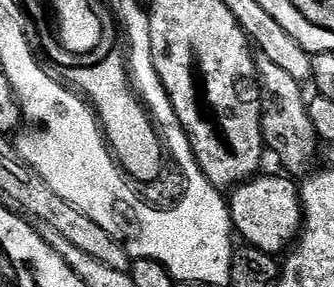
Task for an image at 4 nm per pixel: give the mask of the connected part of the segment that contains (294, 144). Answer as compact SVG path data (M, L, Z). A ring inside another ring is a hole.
M261 58L260 63L260 79L264 82L264 91L268 94L268 107L266 103L266 110L262 115L262 126L264 128L264 141L269 152L272 151L278 158L284 162L283 170L289 176L297 177L296 175L303 176L309 170L308 166L316 159L316 146L318 140L316 138L316 130L310 121L310 113L308 112L309 100L304 99L305 88L298 82L294 81L294 77L290 77L290 73L285 73L279 65L274 65L274 61L266 58Z

